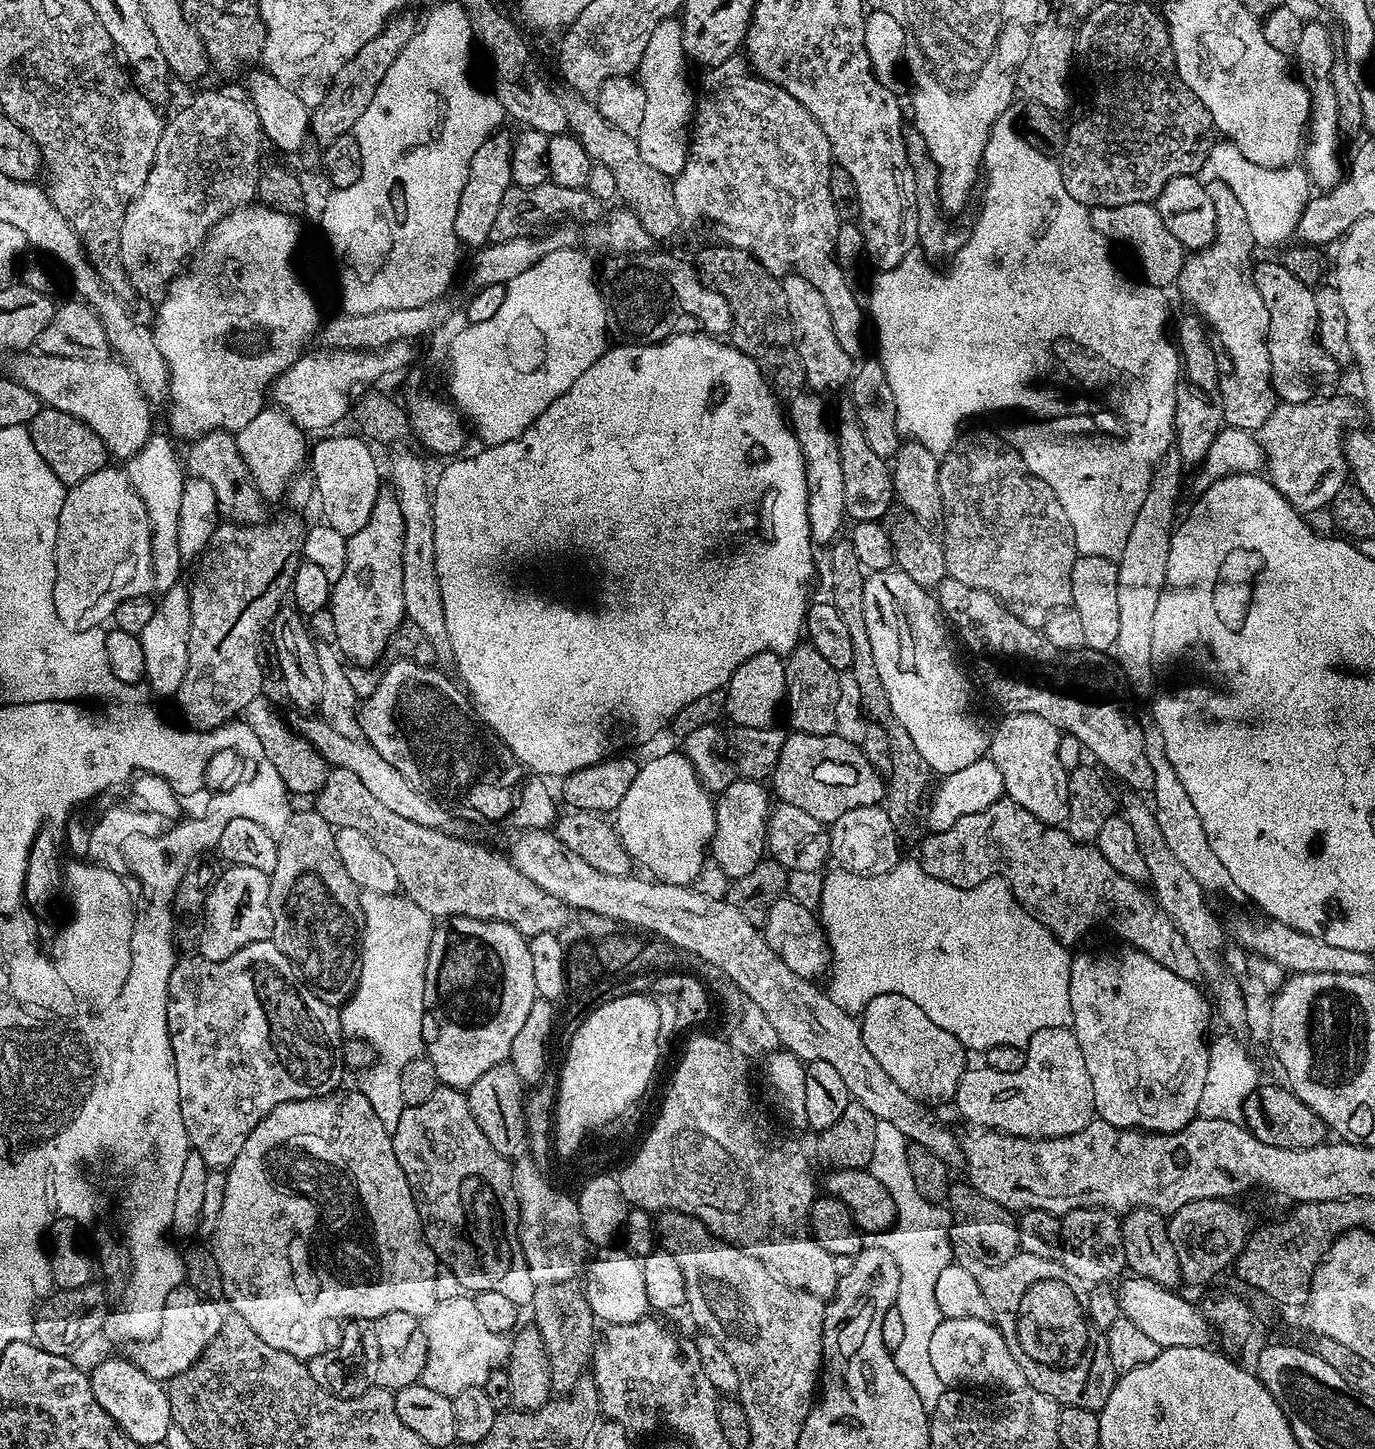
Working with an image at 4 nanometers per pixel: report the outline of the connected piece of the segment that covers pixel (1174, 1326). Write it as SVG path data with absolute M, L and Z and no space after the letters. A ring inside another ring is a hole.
M1135 1274L1129 1275L1120 1286L1118 1295L1121 1317L1134 1322L1134 1326L1139 1326L1147 1336L1154 1338L1154 1342L1158 1342L1160 1349L1178 1346L1207 1348L1213 1343L1211 1341L1214 1340L1212 1323L1201 1314L1199 1307L1193 1301L1191 1304L1186 1297L1179 1296L1179 1291Z

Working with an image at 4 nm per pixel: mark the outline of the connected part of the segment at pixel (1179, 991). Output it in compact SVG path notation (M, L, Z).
M1120 946L1117 952L1100 952L1095 956L1092 952L1075 953L1070 966L1070 1010L1072 1011L1072 1033L1078 1038L1078 1046L1082 1046L1082 1058L1086 1058L1086 1071L1090 1074L1090 1086L1094 1086L1095 1115L1101 1120L1110 1122L1115 1128L1135 1128L1146 1132L1181 1132L1185 1126L1198 1115L1198 1102L1202 1099L1202 1089L1206 1086L1206 1070L1208 1069L1208 1045L1204 1040L1204 1031L1208 1028L1208 1012L1210 1016L1210 1000L1202 991L1199 983L1178 978L1174 970L1166 970L1154 958L1145 952L1139 952L1131 946Z

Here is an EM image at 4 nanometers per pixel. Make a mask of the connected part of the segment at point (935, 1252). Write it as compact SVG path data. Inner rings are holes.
M896 1216L896 1223L888 1230L892 1236L884 1240L884 1248L890 1255L895 1256L896 1263L900 1265L900 1281L894 1306L898 1314L902 1314L904 1324L902 1343L894 1354L896 1365L898 1370L902 1370L902 1374L906 1374L906 1382L914 1386L914 1391L922 1400L922 1406L931 1410L938 1406L938 1398L942 1398L946 1390L942 1378L938 1378L938 1373L930 1363L930 1337L934 1330L938 1330L942 1319L938 1302L934 1298L934 1290L942 1270L946 1270L948 1265L953 1263L954 1240L950 1236L944 1240L944 1244L928 1244L928 1240L932 1240L932 1232L924 1232L920 1224L904 1224L904 1216ZM920 1240L924 1240L924 1244L920 1244Z

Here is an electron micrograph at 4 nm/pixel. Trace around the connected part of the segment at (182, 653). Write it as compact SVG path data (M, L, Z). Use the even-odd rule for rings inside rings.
M183 586L170 589L163 593L159 599L154 610L154 618L150 618L150 622L139 634L142 654L146 658L144 680L147 687L157 697L160 695L172 698L175 697L177 690L182 686L182 678L186 678L186 670L188 669L192 604L189 589L187 587L183 588Z

